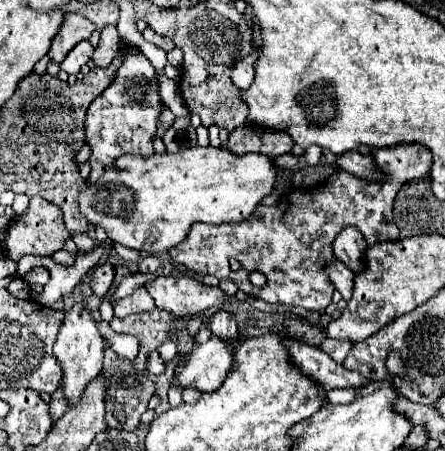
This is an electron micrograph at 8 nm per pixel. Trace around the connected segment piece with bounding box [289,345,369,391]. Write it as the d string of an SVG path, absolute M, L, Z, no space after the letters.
M293 345L289 351L291 351L291 357L295 357L295 361L299 361L299 369L303 369L303 373L311 373L311 377L315 377L317 381L323 381L327 385L327 391L343 389L343 387L359 389L369 383L359 373L351 373L343 365L335 363L321 349L307 347L307 345Z

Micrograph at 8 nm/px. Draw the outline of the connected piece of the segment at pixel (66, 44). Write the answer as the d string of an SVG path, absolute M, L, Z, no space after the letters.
M67 13L67 21L63 21L63 29L59 29L55 41L51 43L49 59L55 63L61 63L79 41L91 37L93 29L95 25L87 17L77 13Z

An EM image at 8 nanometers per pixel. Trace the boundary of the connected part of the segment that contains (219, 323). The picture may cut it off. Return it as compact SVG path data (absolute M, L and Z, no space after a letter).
M221 309L217 311L213 317L211 317L211 333L217 335L217 337L227 337L229 341L235 339L235 333L237 333L237 321L235 321L235 315Z

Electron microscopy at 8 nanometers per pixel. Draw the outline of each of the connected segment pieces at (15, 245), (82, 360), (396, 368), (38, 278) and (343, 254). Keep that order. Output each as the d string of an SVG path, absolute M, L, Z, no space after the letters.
M31 197L31 203L23 215L13 219L7 227L7 239L1 243L3 255L19 261L23 255L51 255L59 249L63 249L65 239L69 237L67 227L63 223L63 211L49 201L43 201L43 197Z
M75 303L69 309L69 313L65 315L61 331L59 331L55 347L53 347L55 357L63 365L63 381L61 383L63 383L65 397L67 397L69 405L79 401L85 385L101 373L101 369L103 369L103 347L105 347L105 341L97 329L97 321L95 321L93 313L89 313L83 303Z
M391 351L389 357L387 357L387 361L385 361L385 365L387 365L387 371L389 371L391 375L395 375L395 377L403 377L403 375L405 375L405 365L403 365L399 353Z
M35 267L35 269L31 269L31 271L25 275L25 281L45 285L45 283L49 281L49 269L47 269L47 267Z
M345 227L333 241L335 257L341 259L353 273L361 269L363 249L367 249L367 243L357 227Z

